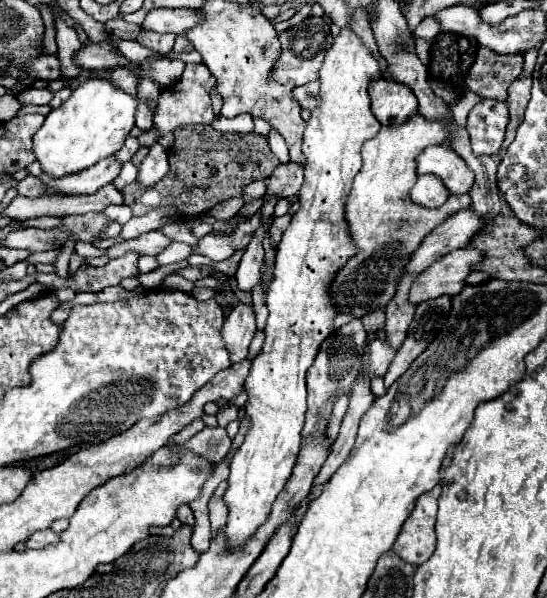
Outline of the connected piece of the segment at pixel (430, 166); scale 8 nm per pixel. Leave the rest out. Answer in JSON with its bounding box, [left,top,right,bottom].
[416,144,474,194]

